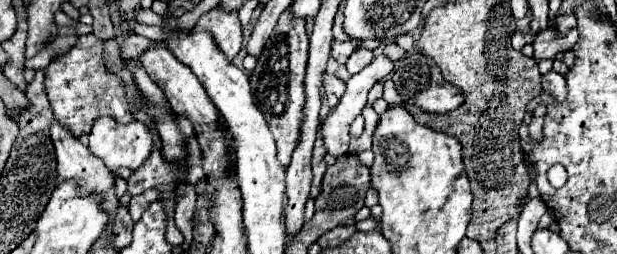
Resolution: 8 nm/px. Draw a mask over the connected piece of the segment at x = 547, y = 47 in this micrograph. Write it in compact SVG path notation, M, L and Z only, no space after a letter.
M549 25L549 29L543 29L541 35L537 33L535 41L533 41L533 49L535 49L535 59L555 59L555 55L561 49L571 49L577 41L577 35L561 35L555 31L553 25Z

